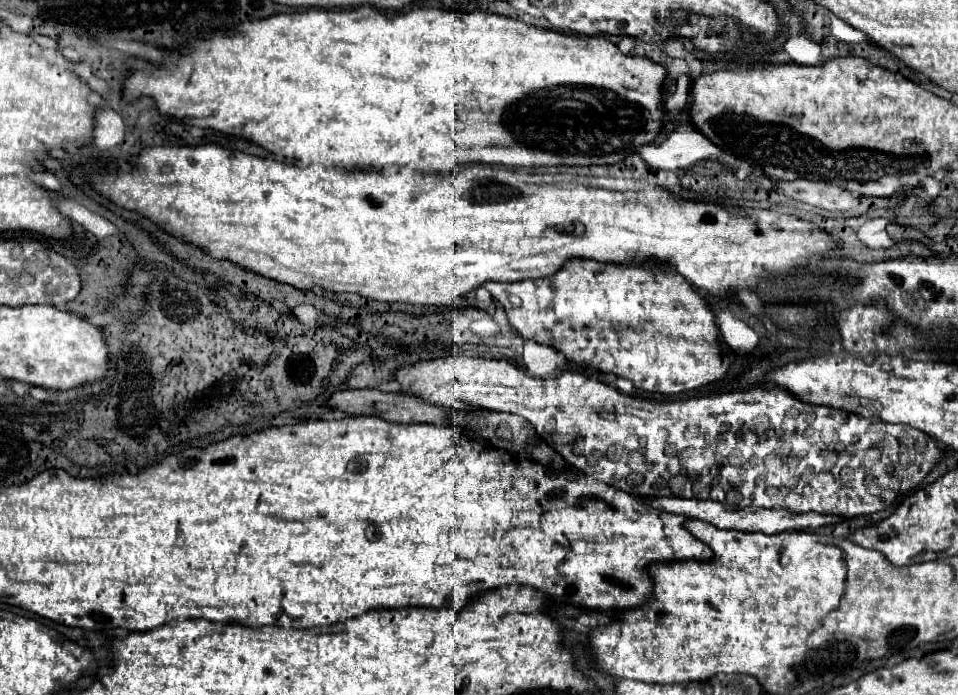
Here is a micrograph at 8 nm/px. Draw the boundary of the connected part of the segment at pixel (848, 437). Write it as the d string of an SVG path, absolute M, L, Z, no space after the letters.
M447 356L447 358L435 358L435 360L419 360L415 364L407 364L407 366L397 368L395 370L395 380L401 384L399 392L411 394L419 402L425 402L425 404L439 404L439 406L469 404L469 406L477 406L477 408L521 414L523 418L527 418L535 426L537 434L543 440L547 440L549 446L553 446L569 464L573 464L575 468L583 470L585 474L593 476L595 480L599 480L607 486L613 486L617 490L631 492L631 494L637 494L637 496L679 496L679 498L699 498L699 500L709 500L711 498L711 500L719 500L721 504L727 504L731 508L755 506L755 508L773 508L773 510L785 508L785 510L791 510L791 512L811 512L811 510L815 510L815 512L853 518L853 516L873 514L873 512L885 510L899 494L919 486L923 482L923 478L941 460L939 444L935 440L931 440L927 434L913 432L911 426L887 424L887 430L883 430L883 426L879 422L869 422L861 416L855 416L855 414L849 414L849 412L843 412L843 410L803 404L803 402L795 400L783 388L775 388L775 386L751 388L747 392L727 392L727 394L719 394L719 396L691 398L691 400L685 400L685 402L657 404L657 402L651 402L651 400L627 396L627 394L599 382L597 378L587 378L587 376L579 374L577 370L563 370L563 372L557 372L557 374L547 376L547 378L535 378L535 376L527 374L525 370L521 370L513 364L507 364L503 360L485 360L485 358L469 358L469 356Z

